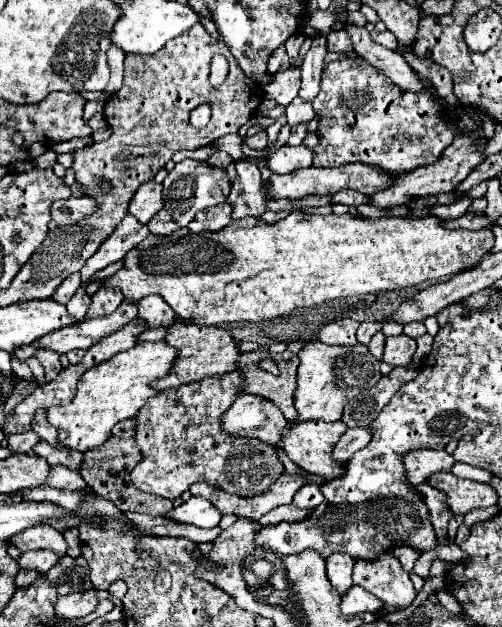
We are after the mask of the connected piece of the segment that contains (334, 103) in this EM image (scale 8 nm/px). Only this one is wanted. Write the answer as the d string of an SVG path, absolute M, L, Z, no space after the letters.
M358 55L328 63L328 67L322 73L322 89L316 97L316 115L320 121L318 125L320 145L314 147L314 167L368 163L388 175L402 175L414 171L416 167L436 163L440 159L440 153L454 141L456 135L472 135L472 139L480 139L478 131L462 131L450 125L450 121L444 117L444 109L438 107L436 91L408 93L390 83L386 75L380 75L376 67L372 67Z

